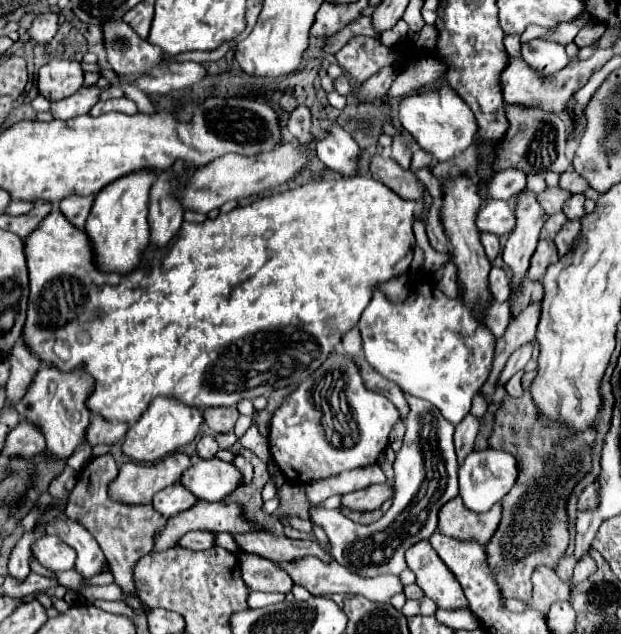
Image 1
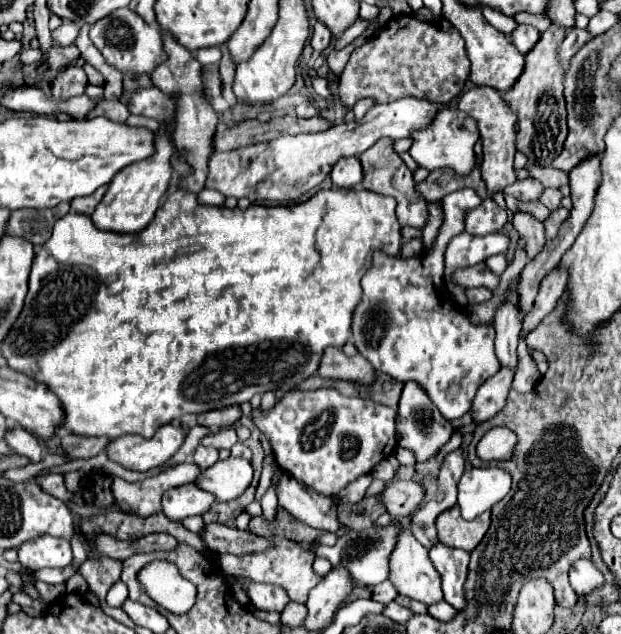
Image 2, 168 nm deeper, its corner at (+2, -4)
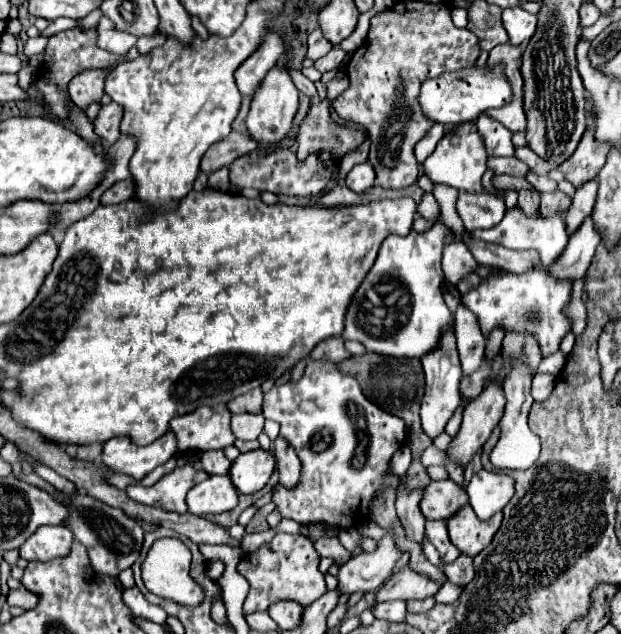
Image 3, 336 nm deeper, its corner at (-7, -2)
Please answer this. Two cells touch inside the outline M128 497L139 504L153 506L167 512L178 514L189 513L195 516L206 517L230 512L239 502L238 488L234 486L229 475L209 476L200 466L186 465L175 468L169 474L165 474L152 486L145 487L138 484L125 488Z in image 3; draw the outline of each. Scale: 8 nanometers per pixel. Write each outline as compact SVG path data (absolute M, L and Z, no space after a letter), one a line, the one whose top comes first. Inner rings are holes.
M186 465L165 474L152 486L138 484L125 488L128 497L139 504L153 506L167 512L188 513L187 495L196 484L209 478L200 466Z
M212 475L196 484L187 495L188 513L206 517L230 512L239 502L238 488L229 475Z

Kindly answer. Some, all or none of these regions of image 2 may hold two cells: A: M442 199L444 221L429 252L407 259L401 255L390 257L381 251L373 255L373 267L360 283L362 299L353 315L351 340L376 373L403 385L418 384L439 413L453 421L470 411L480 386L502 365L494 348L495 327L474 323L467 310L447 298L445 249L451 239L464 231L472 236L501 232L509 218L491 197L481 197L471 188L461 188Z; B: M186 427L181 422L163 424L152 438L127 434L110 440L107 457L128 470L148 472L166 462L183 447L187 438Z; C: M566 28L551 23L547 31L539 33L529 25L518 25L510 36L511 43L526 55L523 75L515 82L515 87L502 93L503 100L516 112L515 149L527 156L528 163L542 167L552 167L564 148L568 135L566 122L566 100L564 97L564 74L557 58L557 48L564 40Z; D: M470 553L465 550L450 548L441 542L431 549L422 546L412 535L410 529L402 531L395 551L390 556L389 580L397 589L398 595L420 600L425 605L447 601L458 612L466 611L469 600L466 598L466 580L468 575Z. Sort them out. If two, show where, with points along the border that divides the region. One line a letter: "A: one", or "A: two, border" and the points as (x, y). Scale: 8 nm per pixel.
A: two, border (484, 198), (465, 214), (465, 230)
B: one
C: two, border (541, 33), (538, 42), (525, 54)
D: two, border (428, 549), (428, 558), (440, 577), (444, 600)

